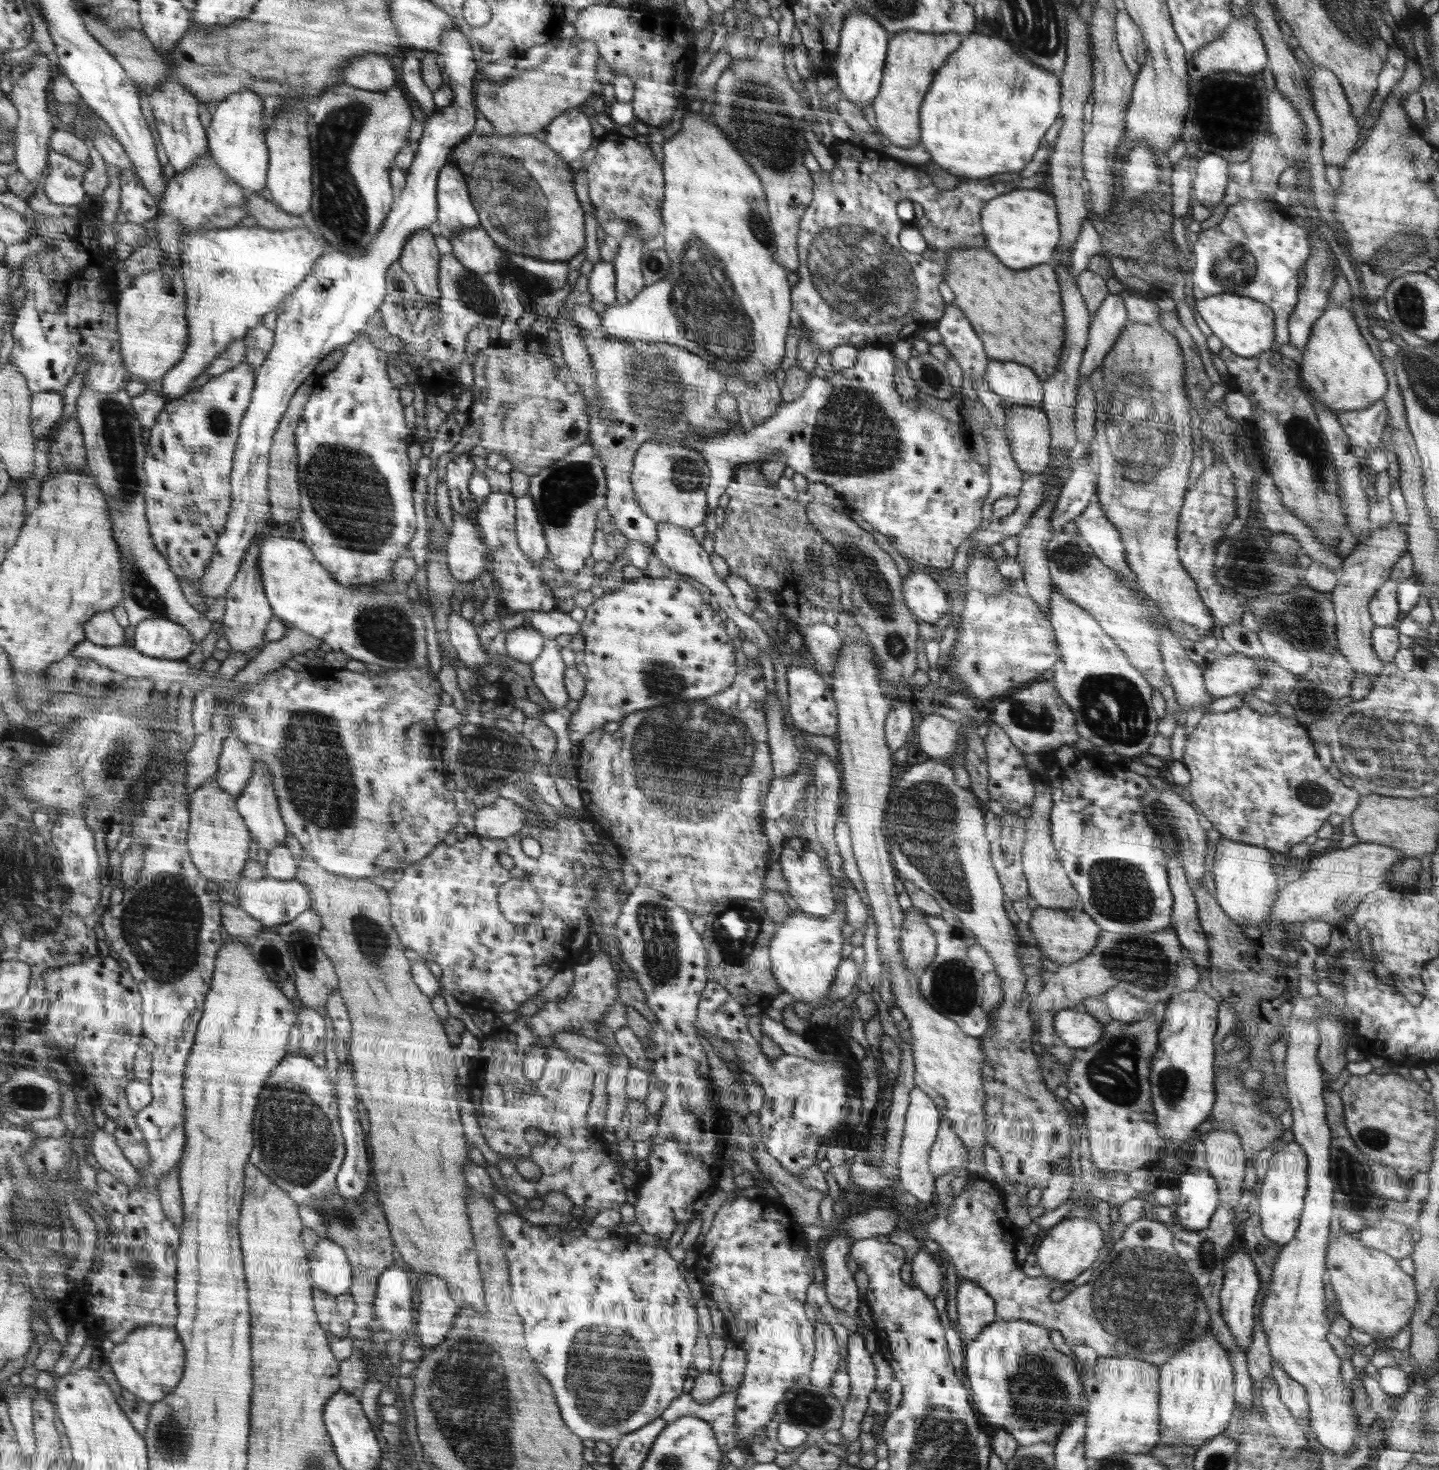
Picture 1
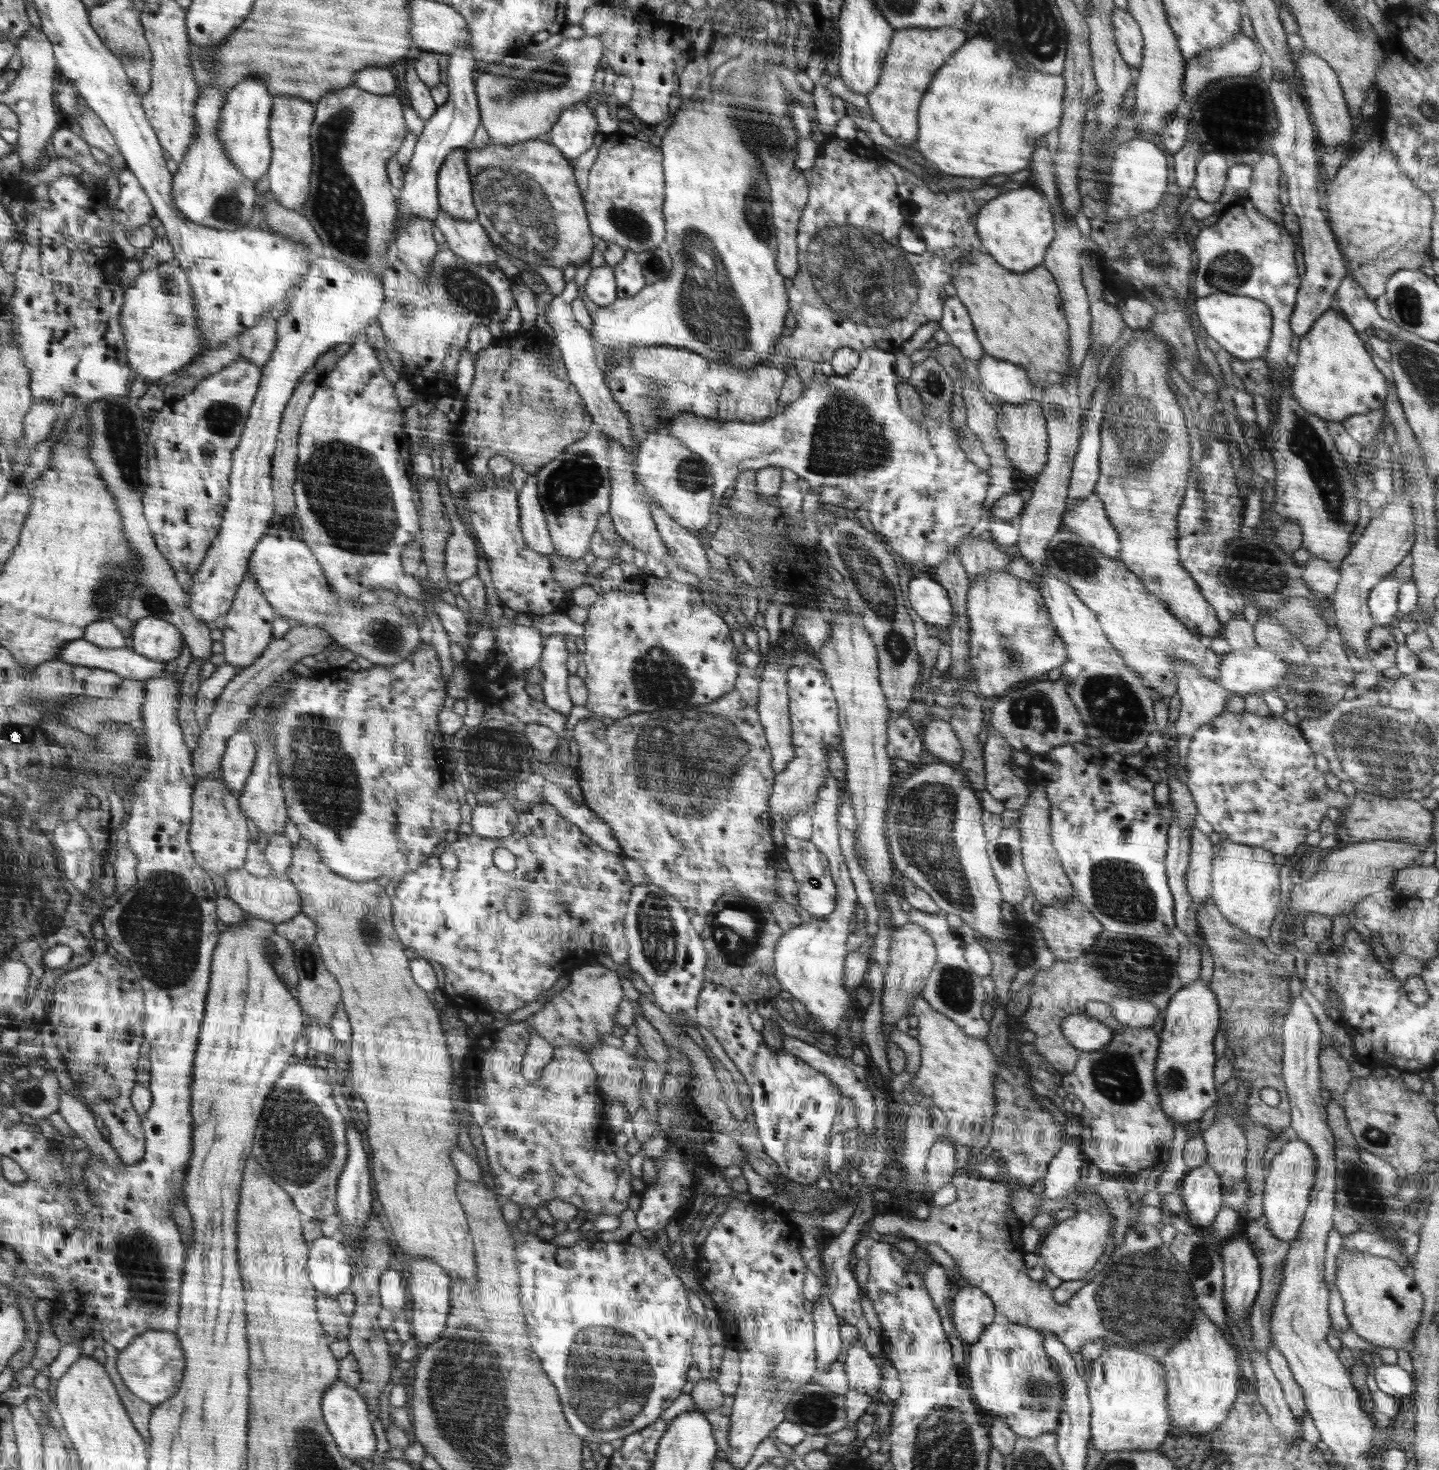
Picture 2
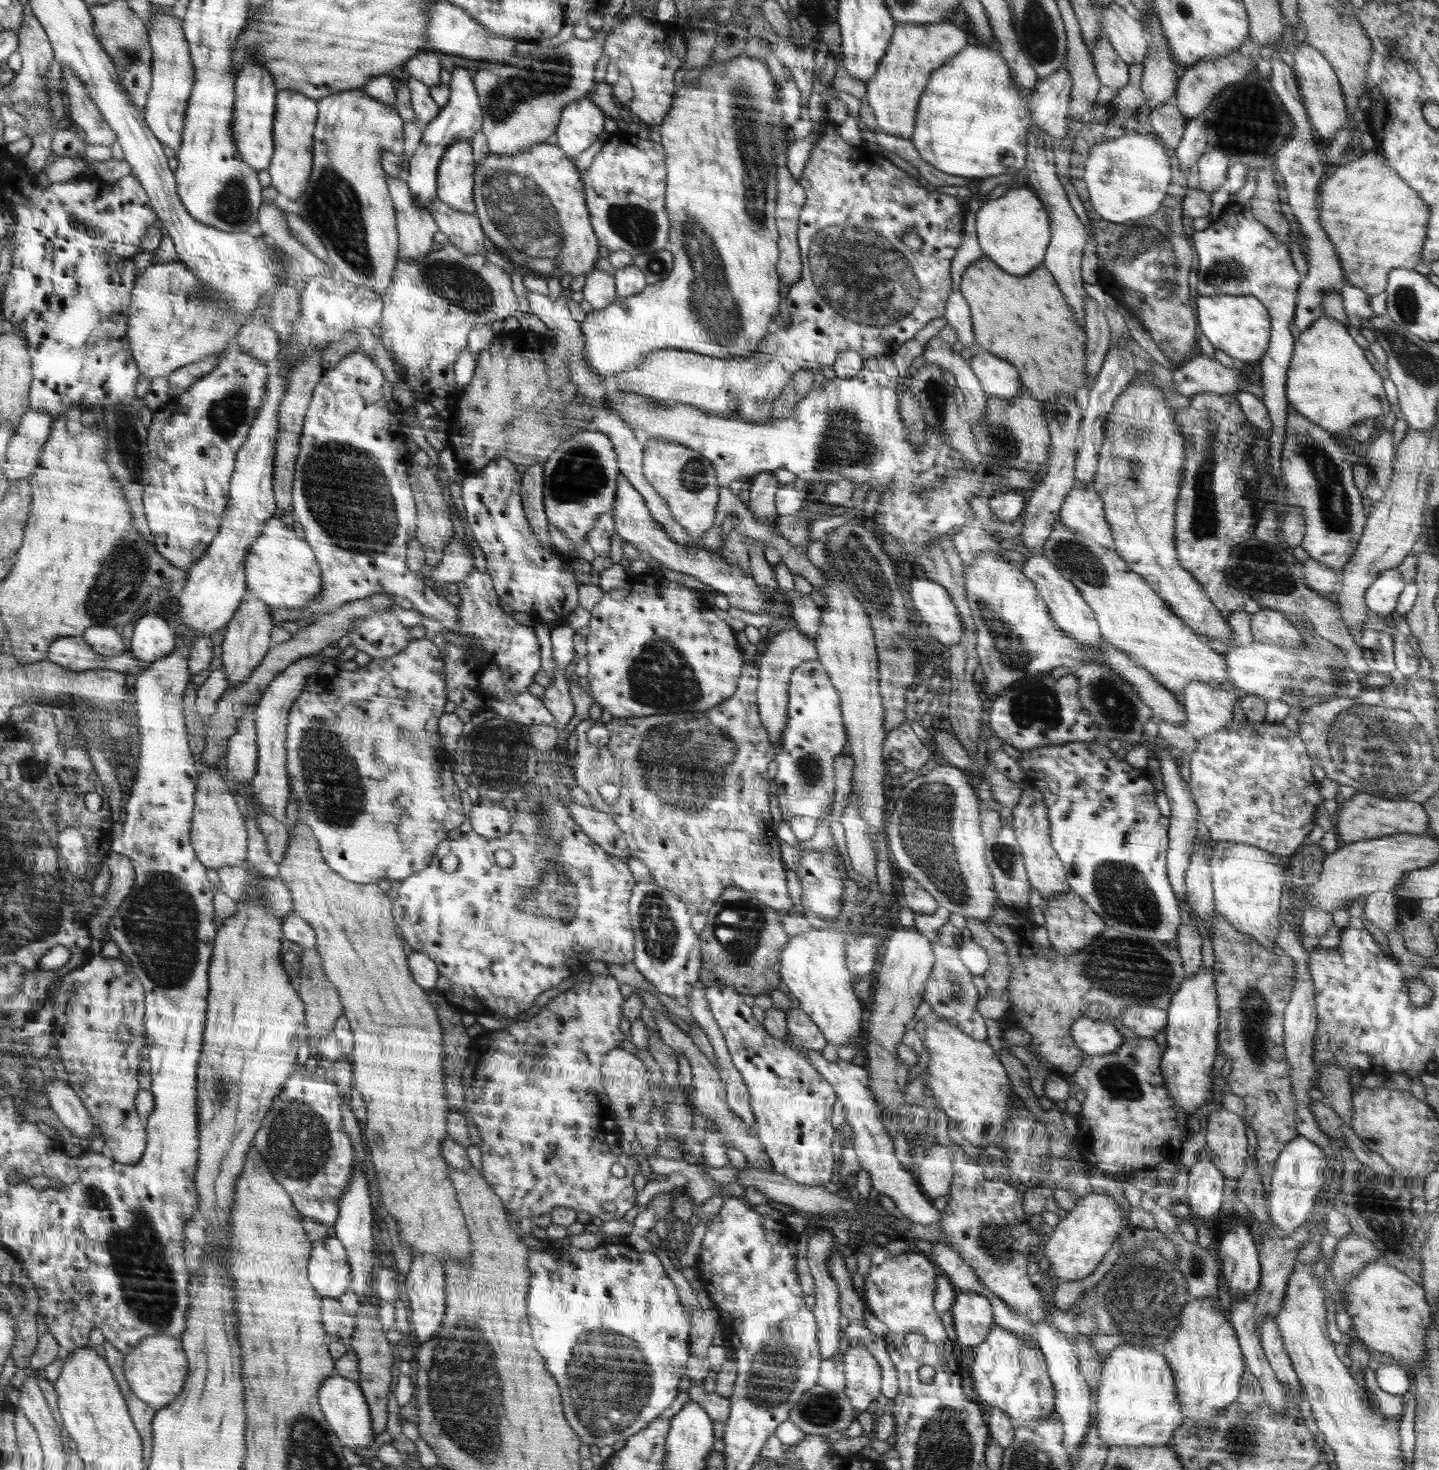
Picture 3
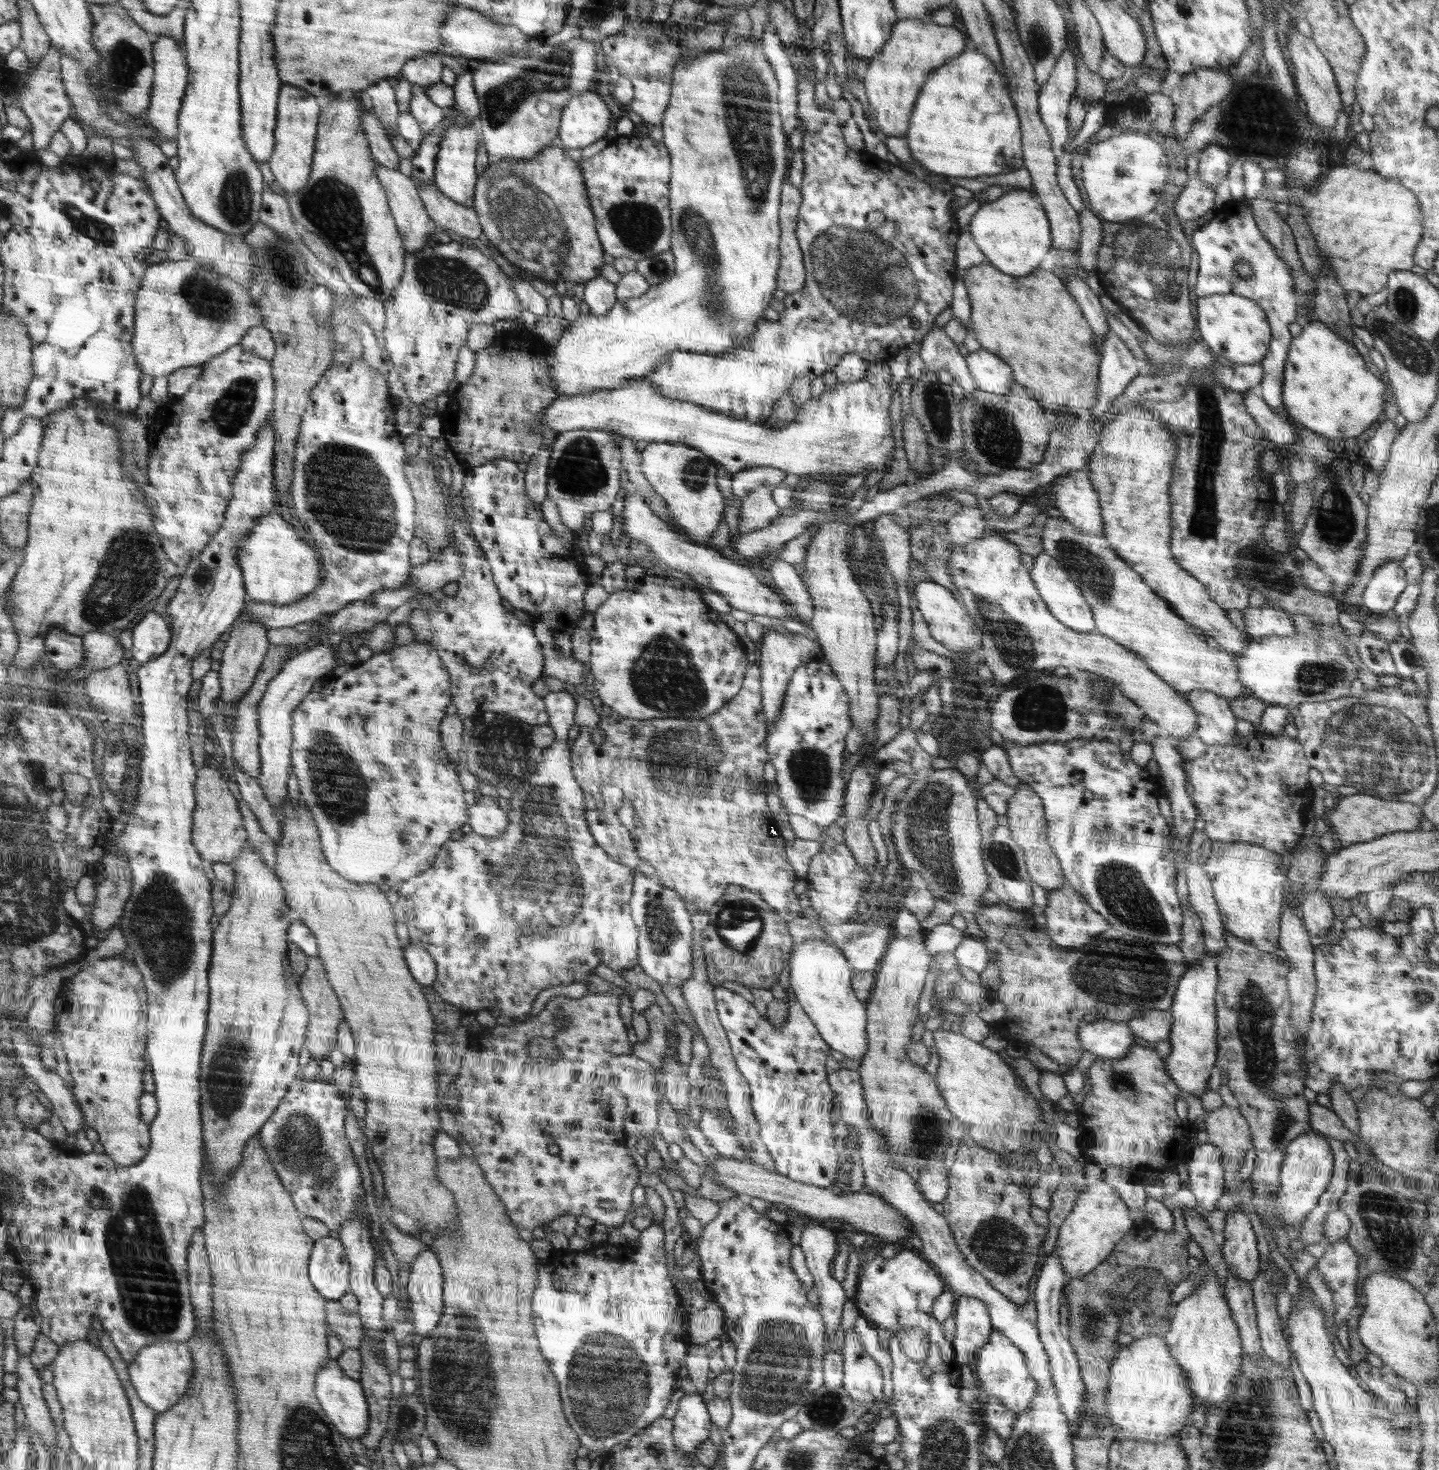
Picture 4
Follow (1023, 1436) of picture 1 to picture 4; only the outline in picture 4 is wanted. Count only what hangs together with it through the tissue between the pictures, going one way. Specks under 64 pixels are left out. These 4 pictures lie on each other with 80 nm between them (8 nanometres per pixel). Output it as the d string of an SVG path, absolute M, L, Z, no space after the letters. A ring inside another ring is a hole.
M993 1330L989 1342L978 1352L975 1376L982 1392L996 1396L1016 1414L1027 1411L1031 1400L1035 1398L1039 1386L1027 1368L1027 1359L1022 1349L1004 1333Z

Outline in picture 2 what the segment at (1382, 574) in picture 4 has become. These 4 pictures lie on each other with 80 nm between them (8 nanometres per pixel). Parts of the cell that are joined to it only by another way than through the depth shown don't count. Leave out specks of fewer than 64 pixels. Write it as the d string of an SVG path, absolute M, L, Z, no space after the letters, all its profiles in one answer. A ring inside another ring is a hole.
M1388 573L1370 591L1367 605L1369 606L1375 626L1386 625L1392 622L1394 614L1398 612L1397 598L1400 585L1400 580L1391 573Z

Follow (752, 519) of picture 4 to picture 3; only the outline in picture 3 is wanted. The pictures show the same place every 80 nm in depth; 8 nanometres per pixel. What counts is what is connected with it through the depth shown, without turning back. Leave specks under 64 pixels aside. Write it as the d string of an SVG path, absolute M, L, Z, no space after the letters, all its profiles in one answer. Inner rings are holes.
M762 471L754 476L749 490L747 508L759 524L776 526L778 514L774 505L774 495L780 486L772 471Z

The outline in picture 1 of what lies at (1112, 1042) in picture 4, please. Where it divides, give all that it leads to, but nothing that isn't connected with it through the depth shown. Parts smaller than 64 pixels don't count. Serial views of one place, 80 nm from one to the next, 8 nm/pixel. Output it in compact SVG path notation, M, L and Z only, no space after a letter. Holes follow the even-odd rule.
M1081 1007L1066 1008L1055 1017L1055 1031L1073 1050L1082 1050L1100 1041L1105 1025Z

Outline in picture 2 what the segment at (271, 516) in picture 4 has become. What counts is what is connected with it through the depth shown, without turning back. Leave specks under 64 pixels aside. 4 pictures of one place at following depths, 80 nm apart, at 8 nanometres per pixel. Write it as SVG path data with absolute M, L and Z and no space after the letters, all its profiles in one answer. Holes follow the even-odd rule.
M264 535L252 554L247 570L255 577L255 582L262 589L272 608L276 608L282 617L294 619L302 625L318 627L329 632L333 642L338 643L342 649L350 650L356 656L367 658L370 662L381 665L393 665L404 662L422 644L418 624L404 615L406 610L401 610L399 601L381 601L380 599L350 598L337 596L331 591L326 573L316 562L310 546L306 546L302 540L294 538L276 538L276 536Z

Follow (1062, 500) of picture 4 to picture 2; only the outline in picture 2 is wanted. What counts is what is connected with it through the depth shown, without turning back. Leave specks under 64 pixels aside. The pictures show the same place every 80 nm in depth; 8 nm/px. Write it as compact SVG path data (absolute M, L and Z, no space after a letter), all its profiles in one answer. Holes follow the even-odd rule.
M1096 493L1079 500L1061 519L1062 525L1092 543L1104 556L1120 560L1119 536Z

